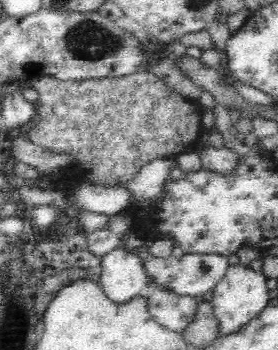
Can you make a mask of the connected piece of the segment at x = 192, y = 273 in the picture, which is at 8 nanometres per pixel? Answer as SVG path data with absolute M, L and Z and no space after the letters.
M148 244L142 245L142 247L131 249L142 262L147 276L156 280L158 284L164 284L168 286L170 290L176 292L178 295L202 295L206 291L212 290L215 285L226 275L228 271L228 258L222 255L216 254L184 254L181 258L176 259L172 255L162 259L160 257L154 257L148 250Z

